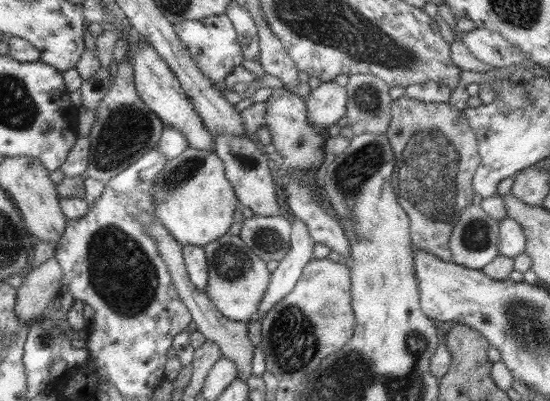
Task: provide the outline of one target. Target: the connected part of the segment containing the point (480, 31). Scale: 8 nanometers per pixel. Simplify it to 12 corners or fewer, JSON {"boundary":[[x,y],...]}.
{"boundary":[[494,30],[458,37],[478,61],[499,70],[525,59]]}

